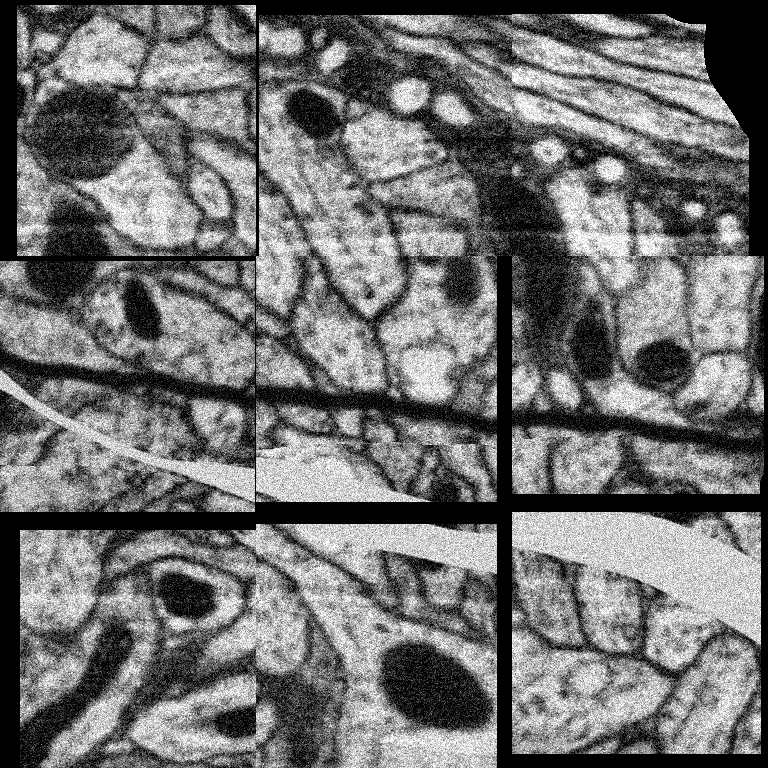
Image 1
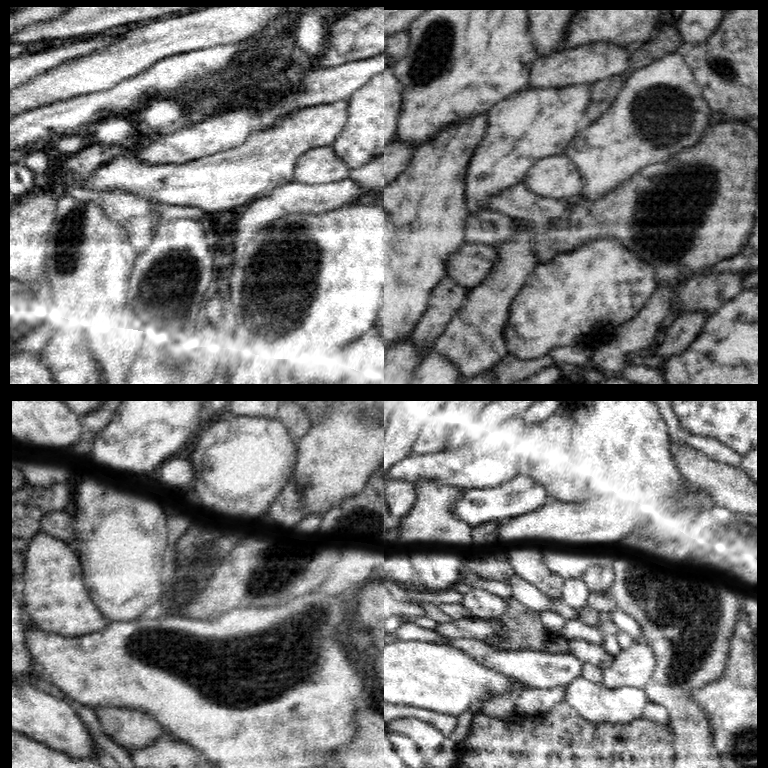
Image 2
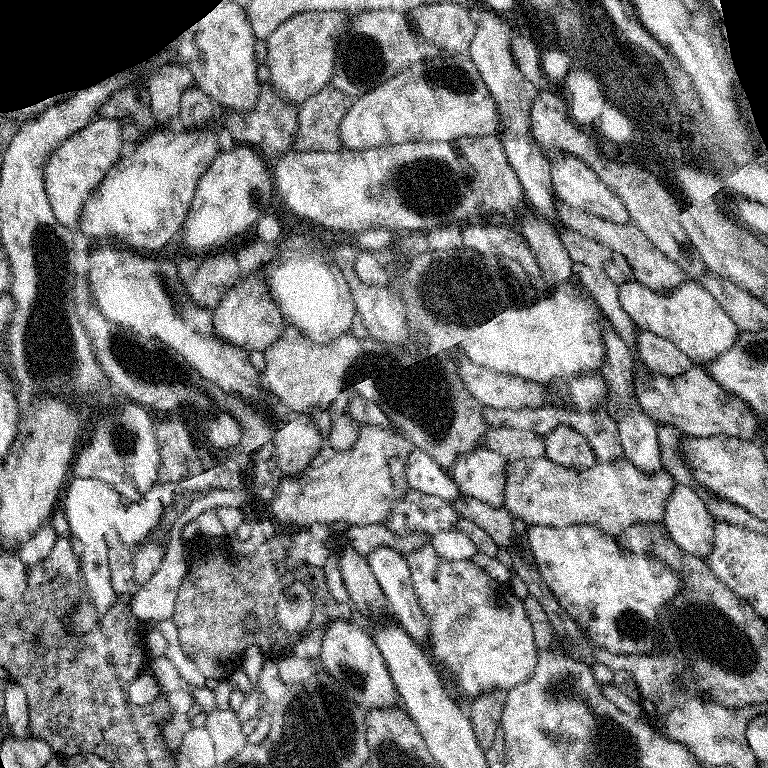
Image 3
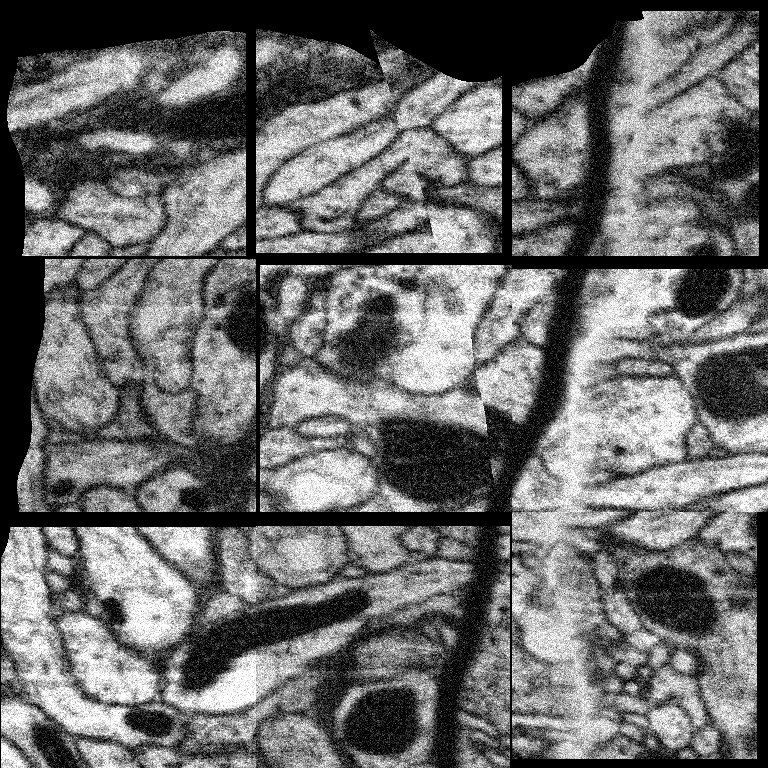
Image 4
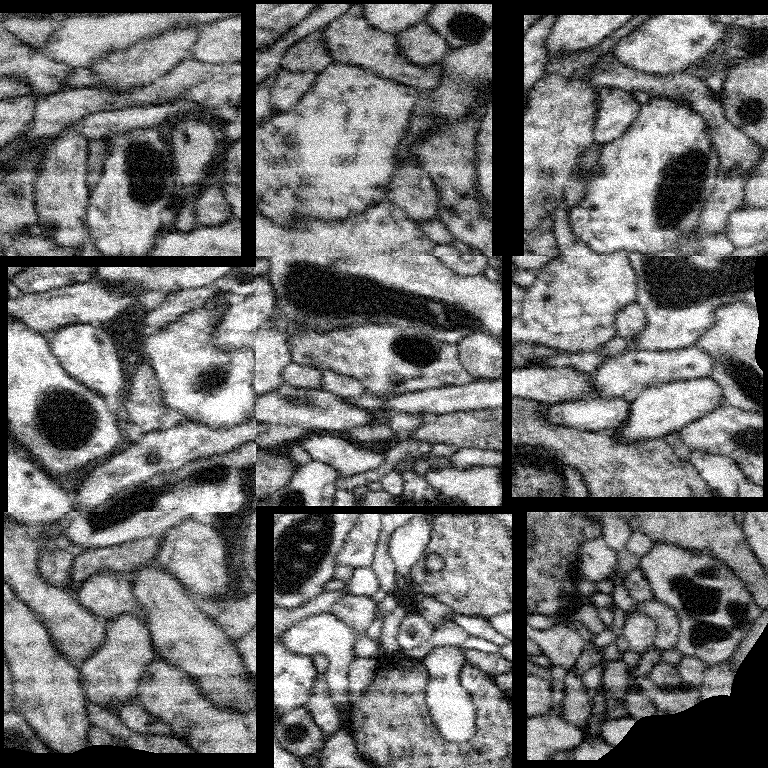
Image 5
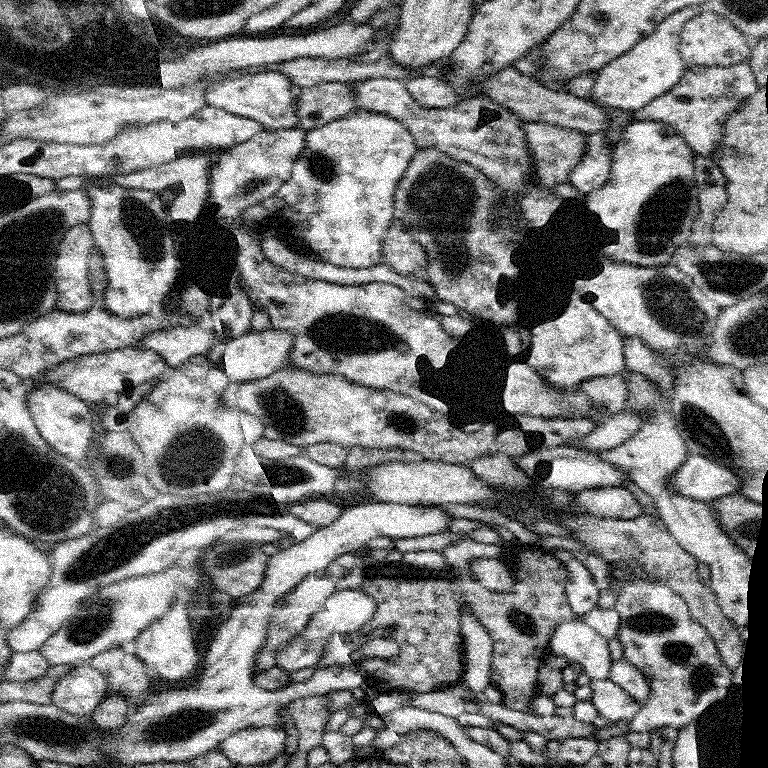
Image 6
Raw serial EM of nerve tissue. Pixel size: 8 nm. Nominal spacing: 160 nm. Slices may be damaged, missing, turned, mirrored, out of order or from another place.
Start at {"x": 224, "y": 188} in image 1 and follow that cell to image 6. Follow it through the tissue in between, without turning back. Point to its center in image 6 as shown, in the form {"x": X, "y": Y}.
{"x": 594, "y": 172}

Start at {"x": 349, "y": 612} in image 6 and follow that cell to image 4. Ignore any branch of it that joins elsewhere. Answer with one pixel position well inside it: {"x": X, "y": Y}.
{"x": 503, "y": 601}

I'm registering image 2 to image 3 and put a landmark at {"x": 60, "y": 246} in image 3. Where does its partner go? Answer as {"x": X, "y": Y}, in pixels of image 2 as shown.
{"x": 136, "y": 626}

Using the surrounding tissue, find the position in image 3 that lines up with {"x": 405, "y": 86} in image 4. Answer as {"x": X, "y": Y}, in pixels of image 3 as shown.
{"x": 729, "y": 266}

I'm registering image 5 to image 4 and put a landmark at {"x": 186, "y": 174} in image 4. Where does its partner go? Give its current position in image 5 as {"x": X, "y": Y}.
{"x": 104, "y": 42}

